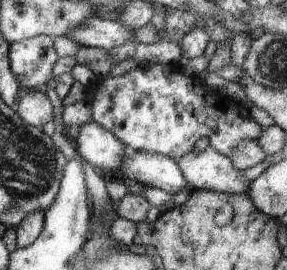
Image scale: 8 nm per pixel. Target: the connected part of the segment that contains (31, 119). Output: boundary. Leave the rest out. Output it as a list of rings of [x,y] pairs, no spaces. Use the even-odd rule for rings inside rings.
[[[26,89],[20,93],[16,110],[25,124],[41,128],[53,121],[53,106],[44,89]]]

